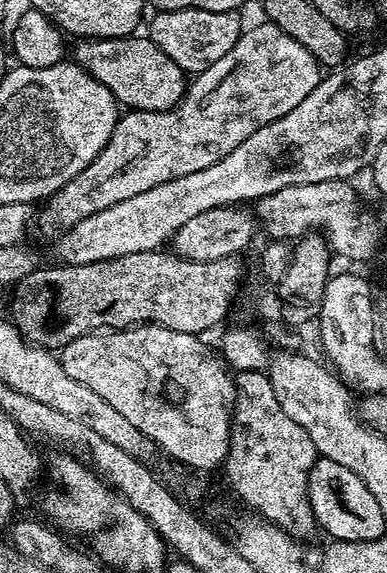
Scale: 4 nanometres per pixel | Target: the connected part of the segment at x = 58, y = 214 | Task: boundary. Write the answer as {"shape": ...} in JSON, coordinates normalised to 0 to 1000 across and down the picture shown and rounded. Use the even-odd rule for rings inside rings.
{"shape":[[[677,40],[630,49],[618,59],[602,84],[550,110],[550,117],[530,117],[530,124],[501,129],[481,150],[473,171],[442,190],[426,194],[364,194],[344,190],[320,195],[307,206],[302,222],[271,250],[271,257],[178,319],[160,323],[134,344],[119,346],[109,360],[111,373],[98,373],[96,386],[124,393],[140,403],[186,400],[209,382],[240,375],[251,368],[271,368],[271,361],[292,361],[292,354],[313,354],[313,347],[344,347],[344,340],[364,340],[364,333],[385,333],[416,319],[468,305],[499,305],[499,298],[519,298],[592,271],[602,257],[633,250],[654,229],[674,229],[695,215],[726,208],[726,201],[747,201],[809,152],[829,140],[829,115],[819,101],[798,91],[767,68],[757,68],[698,40]]]}

